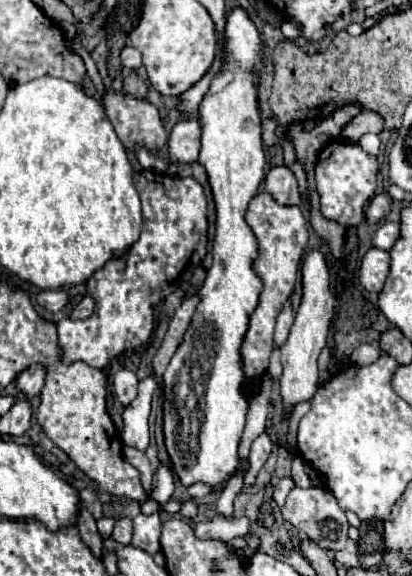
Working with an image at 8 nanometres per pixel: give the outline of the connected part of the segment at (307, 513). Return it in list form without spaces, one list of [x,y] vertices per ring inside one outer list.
[[[294,488],[286,504],[280,508],[282,518],[302,530],[310,540],[314,540],[324,550],[342,550],[348,540],[348,520],[344,510],[338,506],[332,492],[326,488]]]

